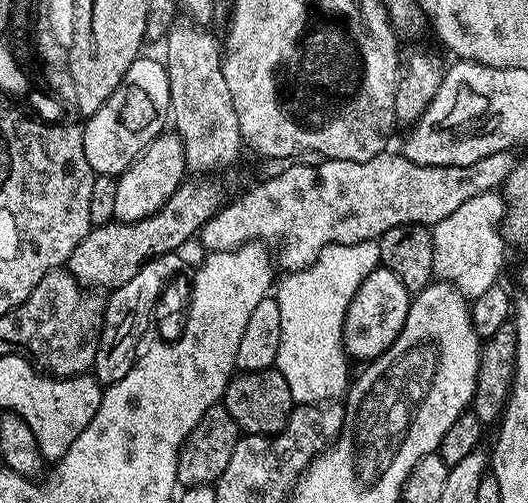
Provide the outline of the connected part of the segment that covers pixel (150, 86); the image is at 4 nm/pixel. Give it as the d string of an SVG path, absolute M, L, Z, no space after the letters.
M140 57L124 73L124 81L112 97L85 120L82 136L88 165L92 165L95 175L121 175L152 140L167 130L169 118L170 82L165 62Z

